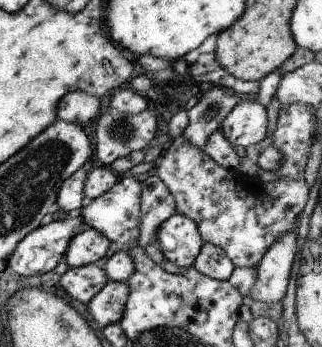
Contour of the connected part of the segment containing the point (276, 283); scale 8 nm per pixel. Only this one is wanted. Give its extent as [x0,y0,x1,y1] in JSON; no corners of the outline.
[248,221,297,303]

